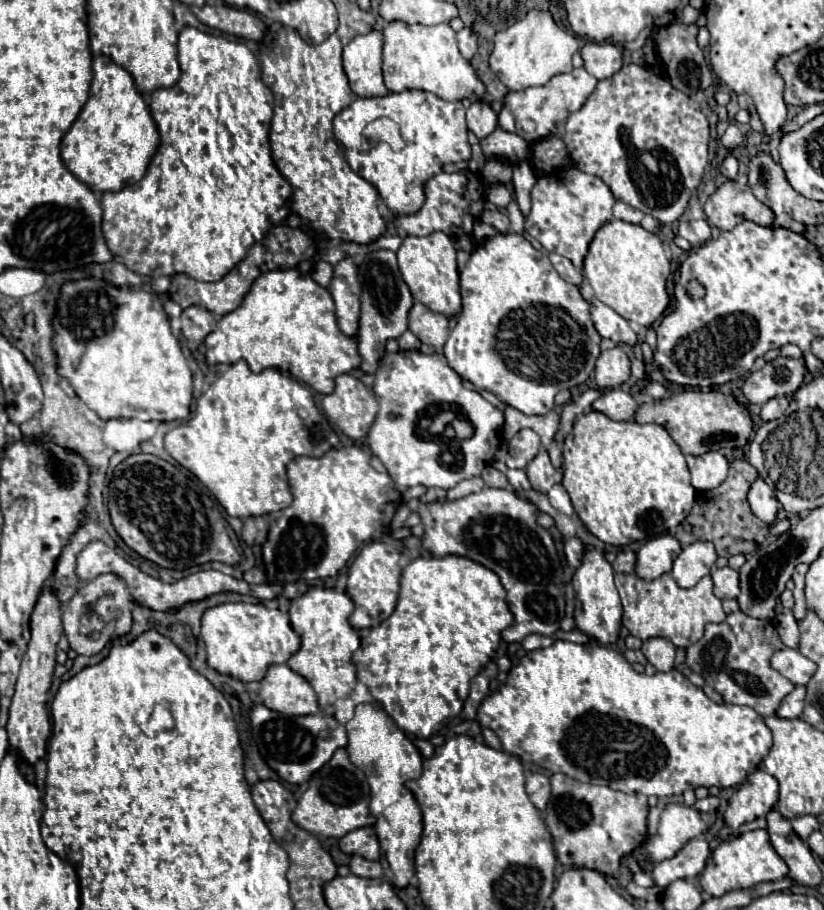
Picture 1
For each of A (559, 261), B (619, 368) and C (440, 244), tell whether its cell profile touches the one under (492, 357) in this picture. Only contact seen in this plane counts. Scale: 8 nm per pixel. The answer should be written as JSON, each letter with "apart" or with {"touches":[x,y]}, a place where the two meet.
{"A":{"touches":[560,275]},"B":{"touches":[596,365]},"C":{"touches":[460,293]}}

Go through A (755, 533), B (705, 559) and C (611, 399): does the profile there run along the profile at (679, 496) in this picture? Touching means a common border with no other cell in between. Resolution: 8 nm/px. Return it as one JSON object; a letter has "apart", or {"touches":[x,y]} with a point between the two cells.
{"A":{"touches":[687,514]},"B":"apart","C":{"touches":[610,417]}}

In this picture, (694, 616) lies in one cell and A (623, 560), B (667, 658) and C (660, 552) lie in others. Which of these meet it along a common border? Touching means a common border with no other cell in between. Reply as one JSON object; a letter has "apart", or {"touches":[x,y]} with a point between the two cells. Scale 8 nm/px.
{"A":{"touches":[624,573]},"B":{"touches":[662,637]},"C":{"touches":[650,579]}}

